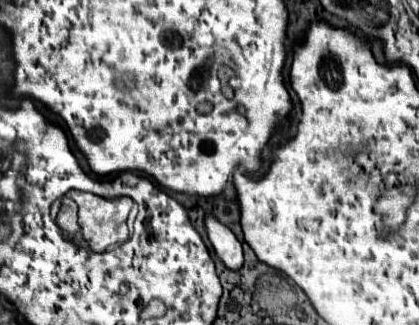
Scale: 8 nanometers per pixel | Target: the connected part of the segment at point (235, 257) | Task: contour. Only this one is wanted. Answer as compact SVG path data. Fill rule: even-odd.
M211 215L207 217L205 225L207 225L207 237L209 237L209 241L211 241L217 257L229 269L239 269L243 265L243 251L241 251L241 243L233 235L233 231L229 227L225 227L223 223L219 223Z

